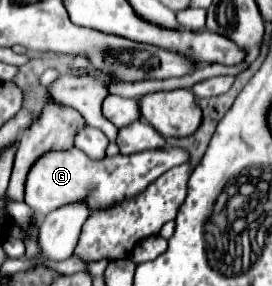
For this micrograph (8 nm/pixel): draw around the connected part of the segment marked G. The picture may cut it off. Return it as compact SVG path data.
M72 148L66 152L48 152L44 154L30 170L26 180L26 204L40 216L48 216L52 210L66 206L68 202L88 202L88 210L108 210L122 200L134 198L150 186L152 180L162 176L166 170L184 164L188 158L186 150L162 148L148 150L138 154L118 154L114 158L92 160L82 150Z

